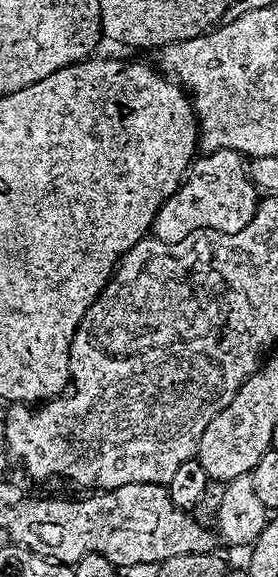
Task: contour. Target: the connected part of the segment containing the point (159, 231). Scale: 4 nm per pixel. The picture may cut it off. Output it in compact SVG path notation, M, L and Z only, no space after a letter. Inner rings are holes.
M217 150L214 154L203 154L192 161L183 185L159 209L153 234L165 244L177 244L189 236L204 232L241 232L241 228L253 220L260 203L261 194L244 155L237 150Z

